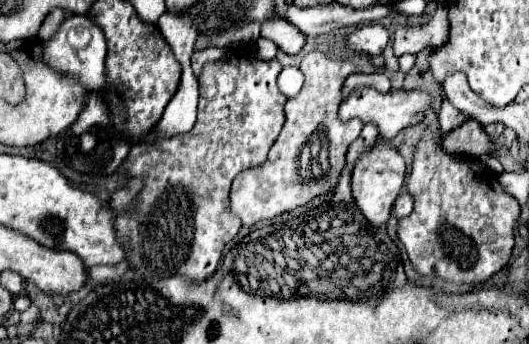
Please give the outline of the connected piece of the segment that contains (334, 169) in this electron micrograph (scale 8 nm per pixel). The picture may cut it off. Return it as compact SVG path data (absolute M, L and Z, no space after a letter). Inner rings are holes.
M315 49L303 57L299 69L305 75L303 89L297 97L285 103L285 125L269 149L267 161L233 179L231 209L239 215L245 227L293 211L309 199L331 191L345 165L347 147L361 133L363 123L359 119L341 121L337 117L341 85L347 75L355 73L355 65L349 59L335 59L325 51Z

